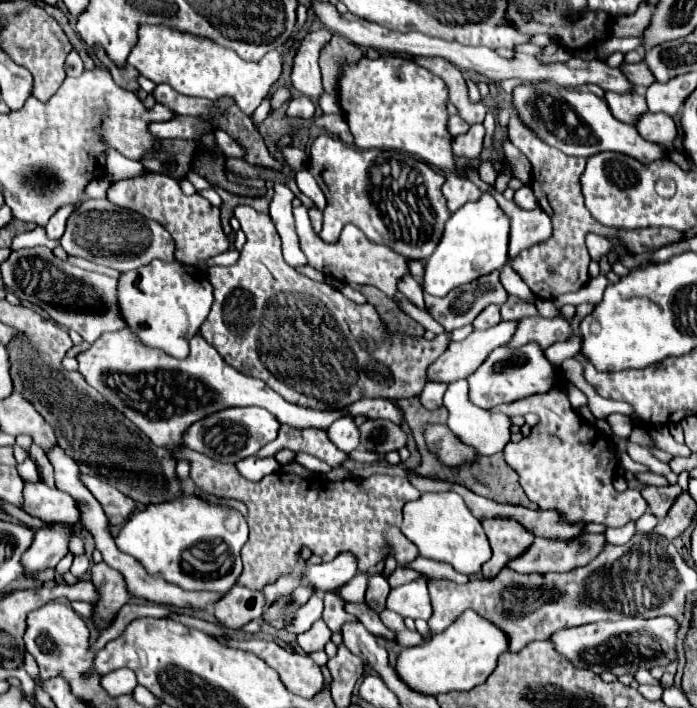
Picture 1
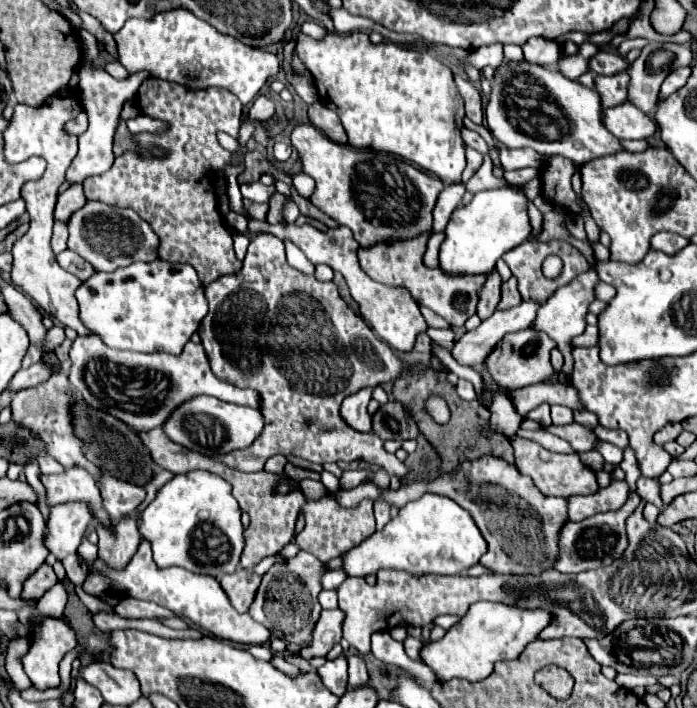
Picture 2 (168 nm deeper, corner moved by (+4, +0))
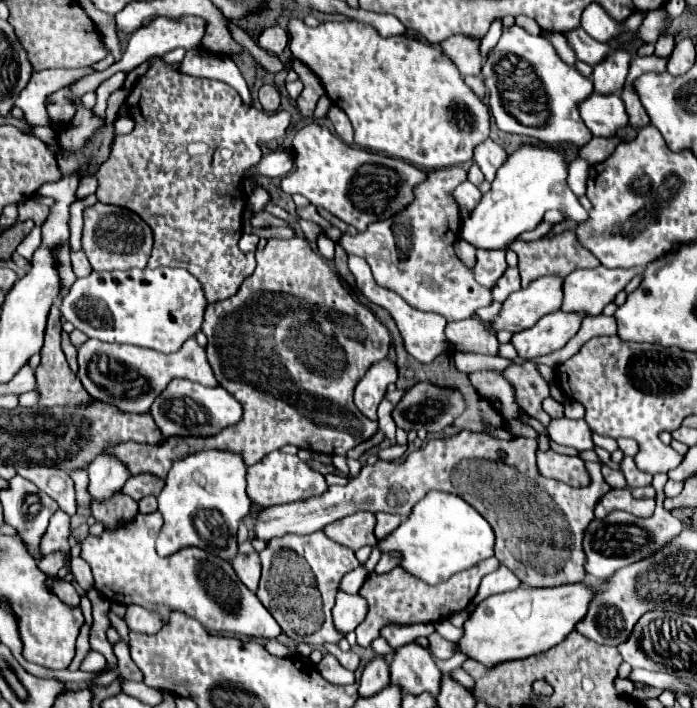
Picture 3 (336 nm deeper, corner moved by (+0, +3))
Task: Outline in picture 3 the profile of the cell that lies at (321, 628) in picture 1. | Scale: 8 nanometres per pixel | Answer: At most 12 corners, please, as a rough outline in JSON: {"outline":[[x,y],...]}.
{"outline":[[358,593],[336,595],[332,609],[340,633],[354,631],[366,617],[366,599]]}

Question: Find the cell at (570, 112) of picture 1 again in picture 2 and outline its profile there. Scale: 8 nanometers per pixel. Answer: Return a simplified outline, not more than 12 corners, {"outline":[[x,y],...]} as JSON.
{"outline":[[498,66],[502,146],[576,164],[624,150],[596,90],[548,66]]}

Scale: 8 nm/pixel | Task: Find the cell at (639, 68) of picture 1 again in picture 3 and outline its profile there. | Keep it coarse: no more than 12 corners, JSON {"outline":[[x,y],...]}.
{"outline":[[582,27],[564,33],[576,59],[596,65],[610,45],[588,37]]}

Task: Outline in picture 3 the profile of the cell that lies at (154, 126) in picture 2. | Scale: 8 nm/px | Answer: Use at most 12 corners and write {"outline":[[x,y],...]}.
{"outline":[[130,117],[114,121],[116,135],[126,135],[134,129]]}

